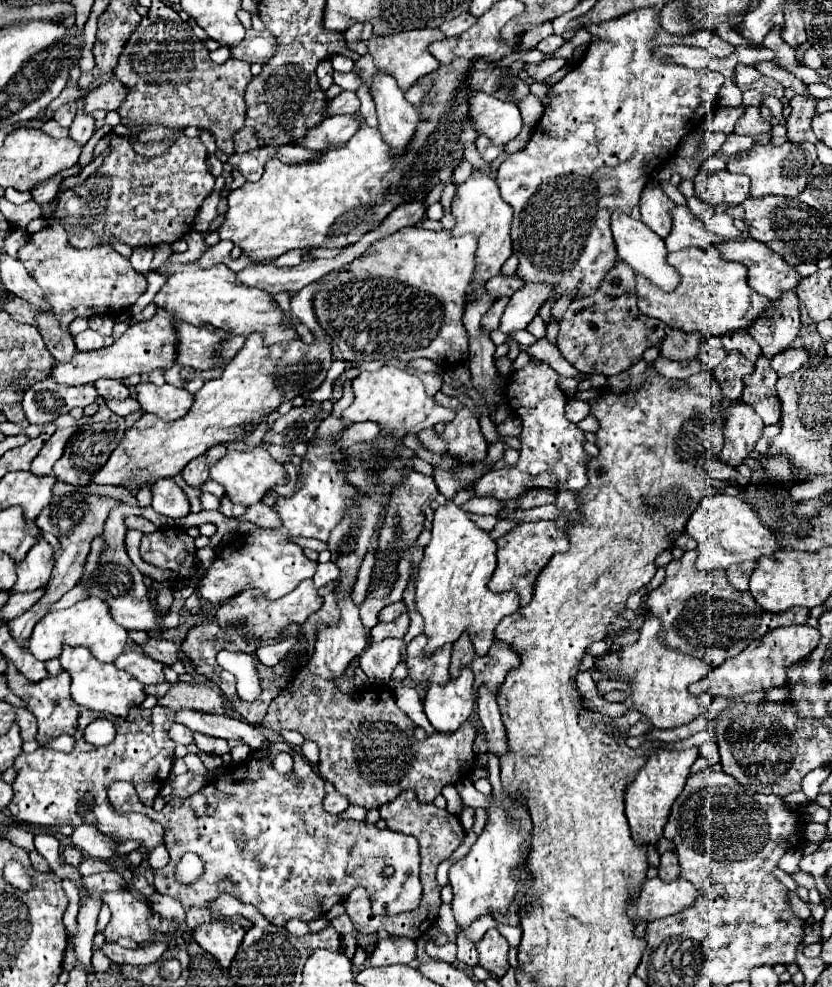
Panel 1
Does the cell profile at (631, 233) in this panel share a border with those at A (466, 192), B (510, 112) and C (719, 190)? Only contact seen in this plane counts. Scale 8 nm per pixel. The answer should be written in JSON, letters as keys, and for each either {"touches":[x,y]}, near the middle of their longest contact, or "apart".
{"A":"apart","B":"apart","C":"apart"}

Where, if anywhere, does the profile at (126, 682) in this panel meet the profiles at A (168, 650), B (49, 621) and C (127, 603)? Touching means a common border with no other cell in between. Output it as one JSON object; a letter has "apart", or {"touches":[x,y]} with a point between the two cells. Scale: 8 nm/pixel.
{"A":"apart","B":{"touches":[87,649]},"C":"apart"}

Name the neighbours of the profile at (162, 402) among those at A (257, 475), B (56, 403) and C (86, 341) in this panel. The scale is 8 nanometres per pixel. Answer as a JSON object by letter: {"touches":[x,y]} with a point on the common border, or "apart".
{"A":"apart","B":"apart","C":"apart"}

